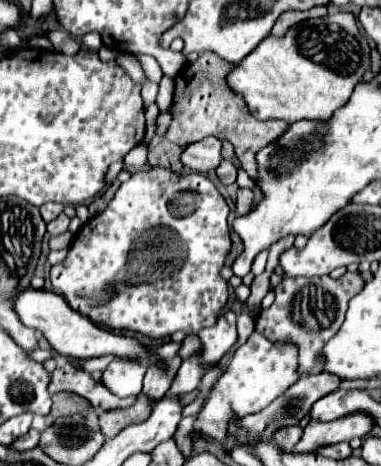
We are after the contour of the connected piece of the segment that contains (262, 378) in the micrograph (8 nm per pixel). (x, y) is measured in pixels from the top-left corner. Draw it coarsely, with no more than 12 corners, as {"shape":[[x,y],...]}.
{"shape":[[254,331],[212,387],[196,437],[222,443],[298,379],[298,347]]}

